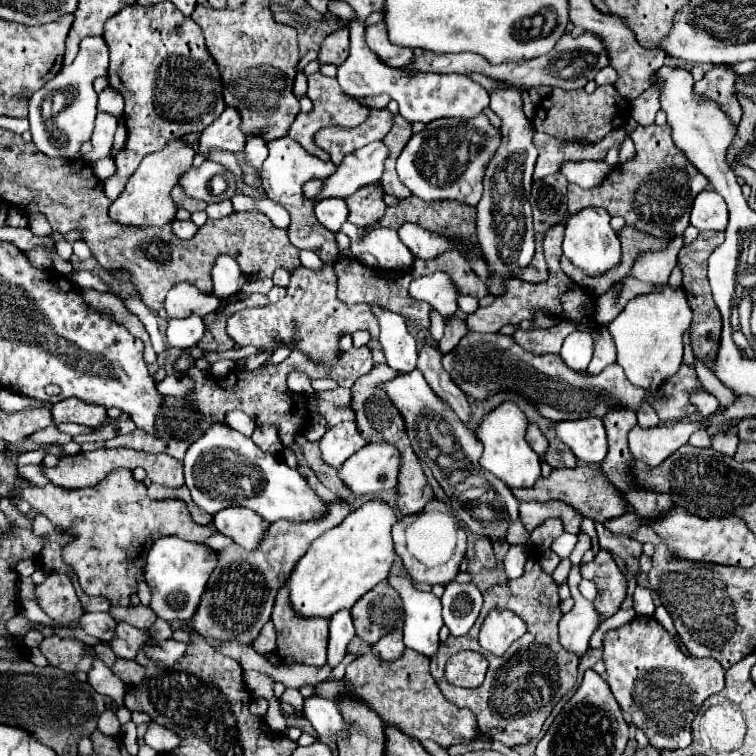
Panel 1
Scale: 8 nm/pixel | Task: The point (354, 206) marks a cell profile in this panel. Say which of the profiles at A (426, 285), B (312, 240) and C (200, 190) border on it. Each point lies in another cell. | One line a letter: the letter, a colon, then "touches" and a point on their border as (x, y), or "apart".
A: apart
B: apart
C: apart

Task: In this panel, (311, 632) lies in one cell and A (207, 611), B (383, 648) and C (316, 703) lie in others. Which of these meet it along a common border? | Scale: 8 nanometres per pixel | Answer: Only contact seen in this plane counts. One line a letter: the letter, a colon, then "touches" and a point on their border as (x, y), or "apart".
A: touches (274, 602)
B: apart
C: apart

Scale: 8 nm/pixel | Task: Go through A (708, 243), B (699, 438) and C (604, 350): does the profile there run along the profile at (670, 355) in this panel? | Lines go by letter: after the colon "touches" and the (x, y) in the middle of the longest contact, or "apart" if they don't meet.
A: touches (688, 304)
B: apart
C: touches (612, 342)

